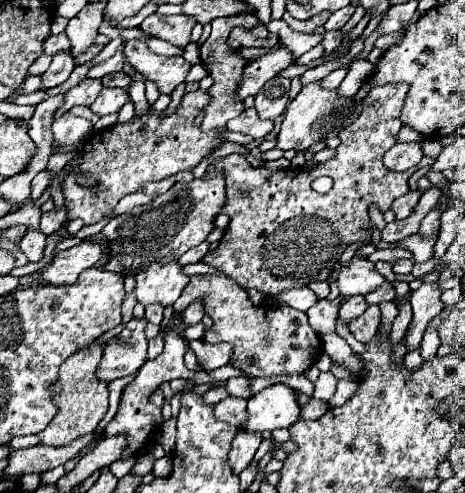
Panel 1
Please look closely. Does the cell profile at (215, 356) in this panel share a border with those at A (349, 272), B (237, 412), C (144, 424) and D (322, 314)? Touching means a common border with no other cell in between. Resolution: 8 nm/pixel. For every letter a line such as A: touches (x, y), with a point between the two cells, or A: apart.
A: apart
B: apart
C: touches (215, 368)
D: apart

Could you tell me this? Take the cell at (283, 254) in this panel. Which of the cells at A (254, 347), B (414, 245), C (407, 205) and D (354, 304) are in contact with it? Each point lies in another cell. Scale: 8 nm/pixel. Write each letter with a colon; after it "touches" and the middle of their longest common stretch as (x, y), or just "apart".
A: touches (235, 280)
B: apart
C: touches (398, 197)
D: apart

